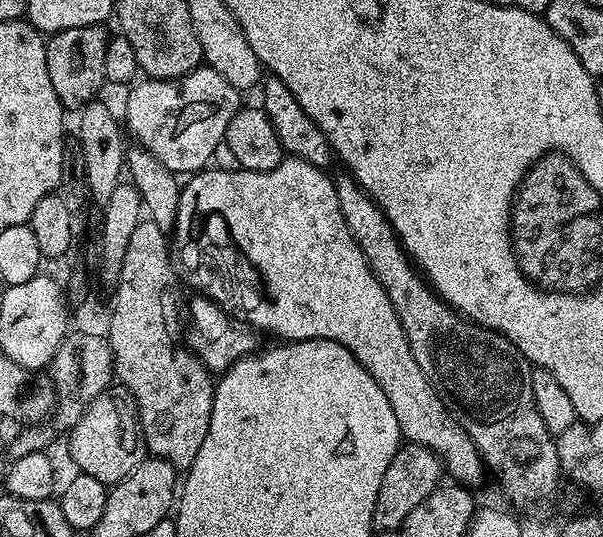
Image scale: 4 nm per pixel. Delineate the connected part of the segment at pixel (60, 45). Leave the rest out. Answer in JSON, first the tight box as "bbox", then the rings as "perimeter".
{"bbox":[45,25,109,109],"perimeter":[[[103,25],[85,26],[84,28],[62,29],[51,35],[46,41],[45,59],[48,63],[48,76],[51,77],[52,88],[65,109],[81,109],[91,101],[100,88],[105,87],[106,73],[104,59],[109,42]]]}

